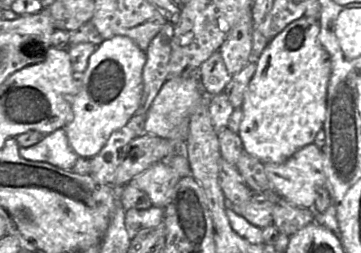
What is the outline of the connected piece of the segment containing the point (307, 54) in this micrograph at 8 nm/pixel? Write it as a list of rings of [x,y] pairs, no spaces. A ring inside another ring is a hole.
[[[303,17],[290,23],[264,49],[261,56],[253,61],[257,69],[245,94],[243,111],[237,135],[243,149],[262,163],[283,163],[300,148],[313,144],[319,130],[323,129],[327,89],[331,75],[329,54],[319,42],[320,25]]]

